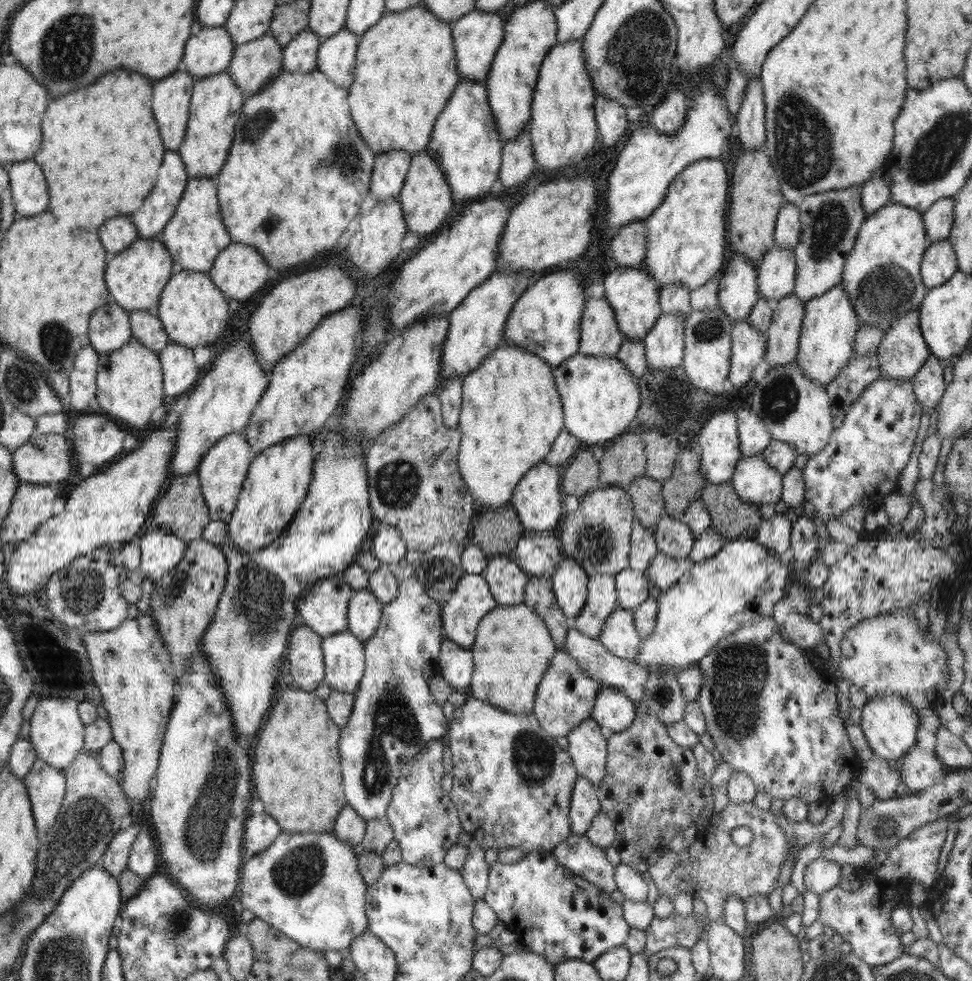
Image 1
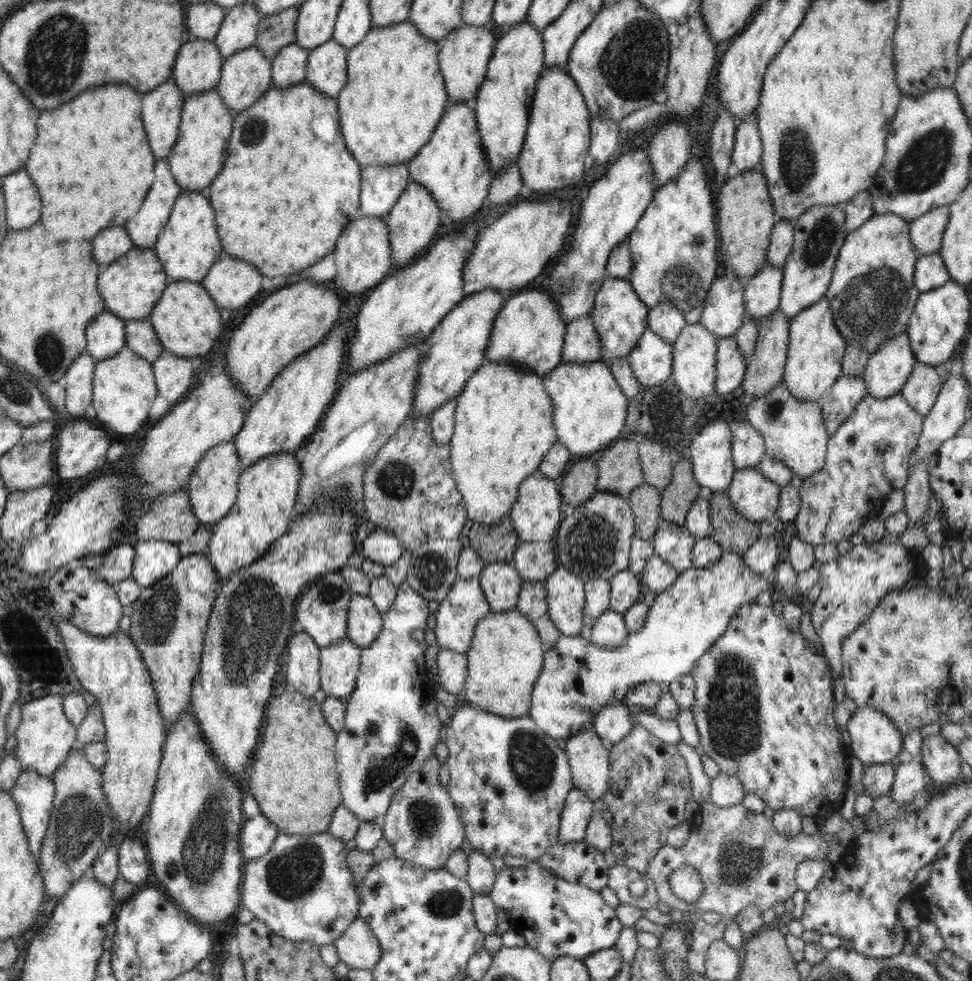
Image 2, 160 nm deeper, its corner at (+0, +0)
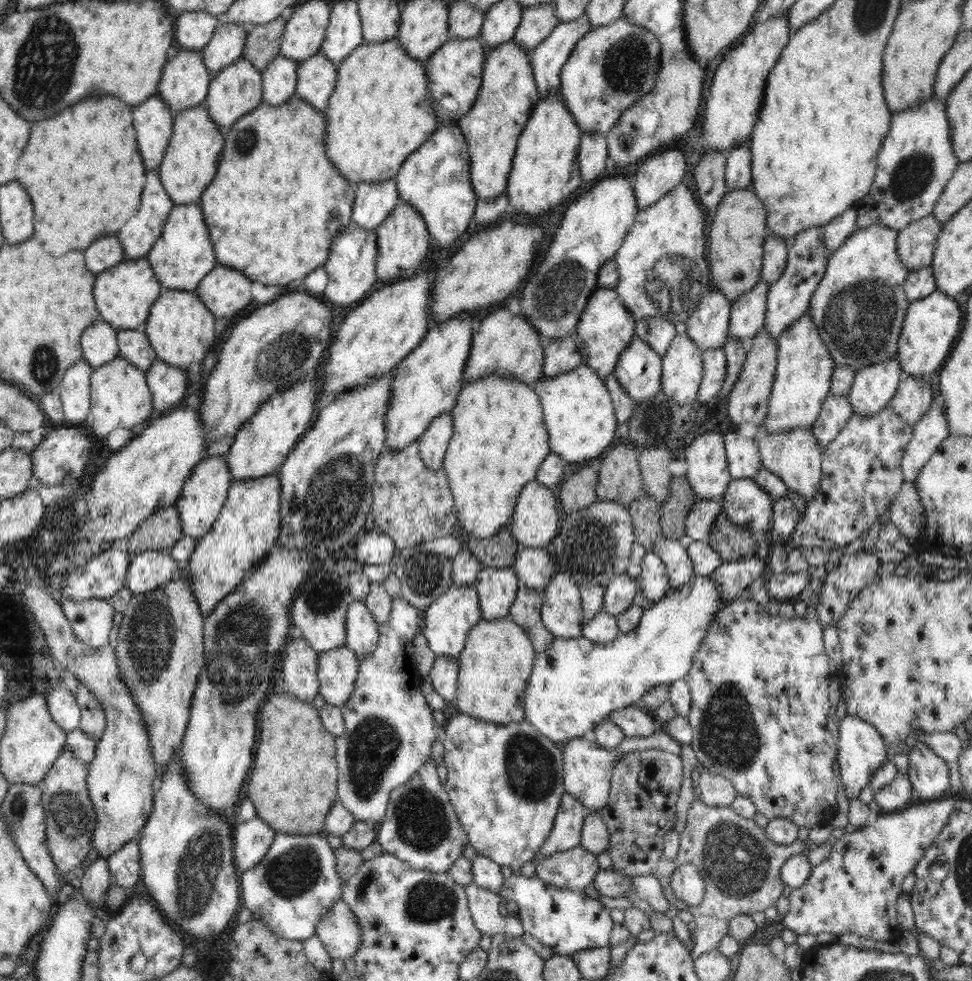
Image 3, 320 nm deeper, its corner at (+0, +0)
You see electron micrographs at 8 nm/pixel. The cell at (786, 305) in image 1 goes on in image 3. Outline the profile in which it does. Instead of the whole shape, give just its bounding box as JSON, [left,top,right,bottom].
[727,328,778,437]

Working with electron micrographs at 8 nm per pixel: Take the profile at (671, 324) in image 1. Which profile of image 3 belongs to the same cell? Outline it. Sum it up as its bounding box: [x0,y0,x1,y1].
[614,335,662,400]

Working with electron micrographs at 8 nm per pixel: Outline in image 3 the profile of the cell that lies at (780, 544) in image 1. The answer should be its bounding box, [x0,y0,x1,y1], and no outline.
[709,553,767,604]

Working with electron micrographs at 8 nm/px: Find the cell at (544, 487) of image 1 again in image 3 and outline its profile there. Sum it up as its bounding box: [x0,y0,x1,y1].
[508,479,560,548]

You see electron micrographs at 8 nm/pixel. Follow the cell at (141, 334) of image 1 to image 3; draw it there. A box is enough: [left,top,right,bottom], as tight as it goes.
[118,330,157,373]

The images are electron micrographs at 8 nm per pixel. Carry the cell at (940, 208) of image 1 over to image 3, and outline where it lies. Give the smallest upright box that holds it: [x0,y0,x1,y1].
[897,214,942,271]

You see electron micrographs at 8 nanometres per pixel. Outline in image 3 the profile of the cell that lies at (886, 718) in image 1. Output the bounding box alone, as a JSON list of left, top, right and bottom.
[836,715,886,800]

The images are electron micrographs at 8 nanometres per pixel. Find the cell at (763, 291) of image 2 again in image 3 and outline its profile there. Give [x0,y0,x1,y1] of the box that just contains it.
[728,279,770,342]

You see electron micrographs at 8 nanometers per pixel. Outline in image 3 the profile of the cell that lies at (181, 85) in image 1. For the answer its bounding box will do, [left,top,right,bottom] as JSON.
[132,94,174,171]

